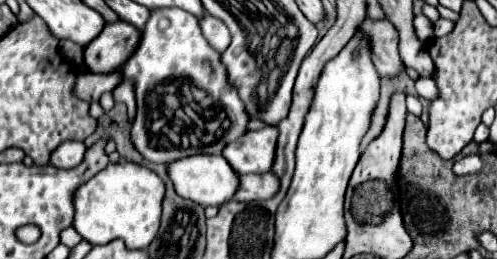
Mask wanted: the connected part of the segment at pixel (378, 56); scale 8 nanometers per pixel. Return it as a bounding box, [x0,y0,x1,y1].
[359,20,407,78]

